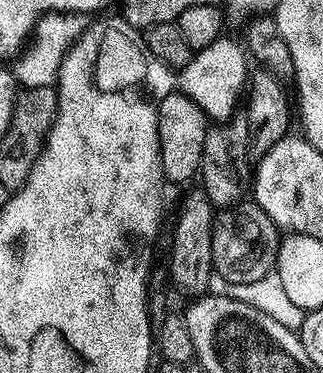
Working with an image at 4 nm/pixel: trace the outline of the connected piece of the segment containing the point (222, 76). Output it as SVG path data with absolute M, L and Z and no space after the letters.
M230 37L213 41L213 45L194 52L191 60L178 72L178 90L192 99L207 115L208 120L226 121L232 118L236 114L235 106L239 99L241 103L241 96L249 78L249 59L244 48L236 43Z

